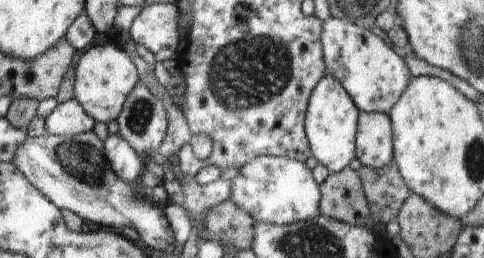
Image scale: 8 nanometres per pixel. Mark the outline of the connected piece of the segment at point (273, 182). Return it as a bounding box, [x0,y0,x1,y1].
[229,156,321,225]

